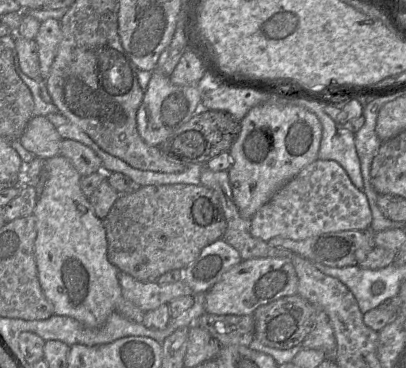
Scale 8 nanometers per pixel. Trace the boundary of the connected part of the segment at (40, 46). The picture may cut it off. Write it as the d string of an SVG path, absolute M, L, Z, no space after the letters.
M49 18L41 22L34 40L38 50L40 76L45 80L49 75L61 40L61 26L59 20Z

